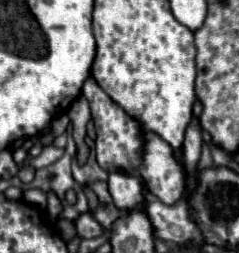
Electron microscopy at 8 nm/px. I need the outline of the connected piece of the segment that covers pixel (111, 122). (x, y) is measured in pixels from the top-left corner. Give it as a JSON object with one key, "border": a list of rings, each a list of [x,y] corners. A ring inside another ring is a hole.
{"border":[[[88,77],[82,87],[82,95],[88,99],[92,119],[96,125],[96,159],[98,165],[104,167],[106,171],[116,171],[116,169],[126,169],[128,173],[136,177],[144,177],[148,191],[160,199],[164,205],[176,205],[176,201],[182,197],[184,191],[184,167],[174,159],[174,153],[168,143],[164,143],[156,135],[146,135],[148,143],[142,143],[140,135],[140,125],[130,119],[106,93],[104,89],[96,83],[94,77]]]}

